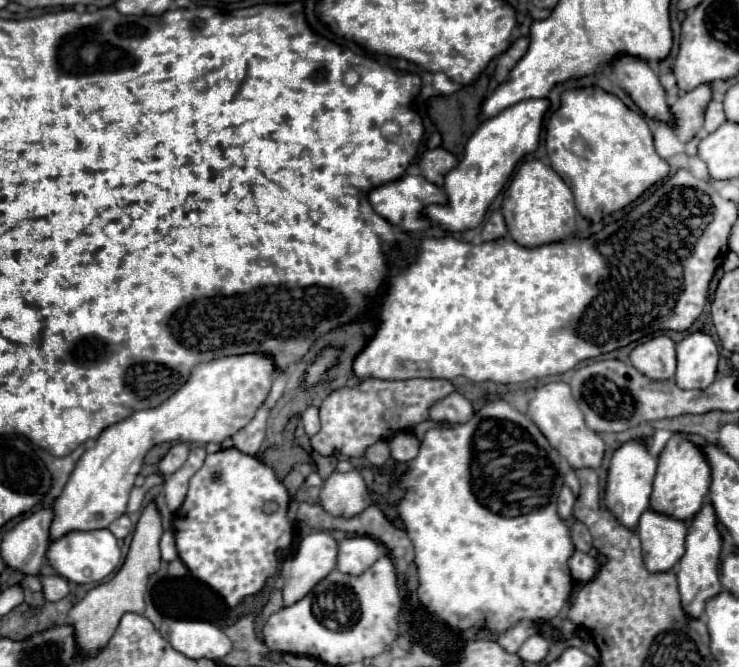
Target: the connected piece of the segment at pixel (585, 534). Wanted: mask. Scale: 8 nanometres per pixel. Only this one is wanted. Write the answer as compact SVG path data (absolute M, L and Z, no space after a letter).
M578 521L578 523L572 527L572 541L574 541L574 547L576 547L578 551L588 553L588 551L592 549L592 537L590 537L590 531L588 531L588 527L586 527L584 523Z

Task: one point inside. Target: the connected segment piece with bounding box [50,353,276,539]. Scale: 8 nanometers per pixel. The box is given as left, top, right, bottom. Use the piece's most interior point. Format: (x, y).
(221, 396)

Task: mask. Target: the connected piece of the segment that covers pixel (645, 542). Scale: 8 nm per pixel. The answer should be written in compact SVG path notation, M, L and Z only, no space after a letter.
M644 511L638 523L638 537L642 541L644 565L650 573L670 571L684 555L684 539L688 527L656 511Z

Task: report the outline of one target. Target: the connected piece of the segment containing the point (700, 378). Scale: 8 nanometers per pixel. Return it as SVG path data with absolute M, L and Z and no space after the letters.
M690 333L676 345L676 385L680 389L706 389L716 377L720 353L706 333Z

